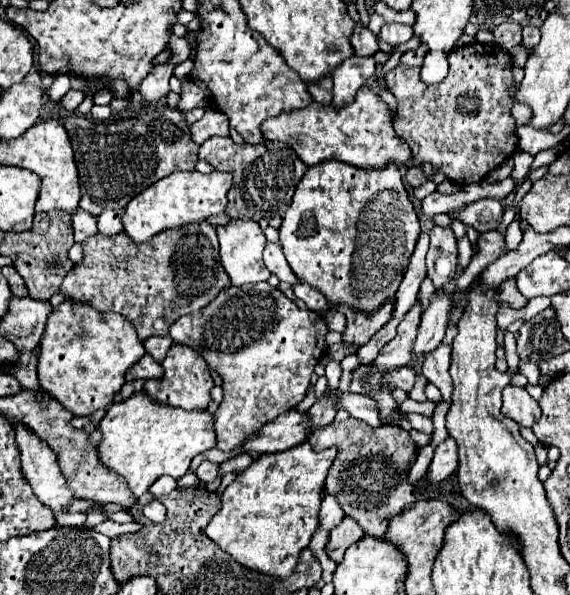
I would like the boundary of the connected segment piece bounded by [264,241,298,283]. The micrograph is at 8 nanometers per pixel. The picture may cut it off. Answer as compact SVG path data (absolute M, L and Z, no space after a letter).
M272 241L266 243L266 249L264 249L264 263L266 263L268 271L274 273L280 281L298 283L298 279L294 277L294 273L292 273L290 267L288 267L288 261L286 261L286 257L284 257L284 253L282 253L280 243L272 243Z

